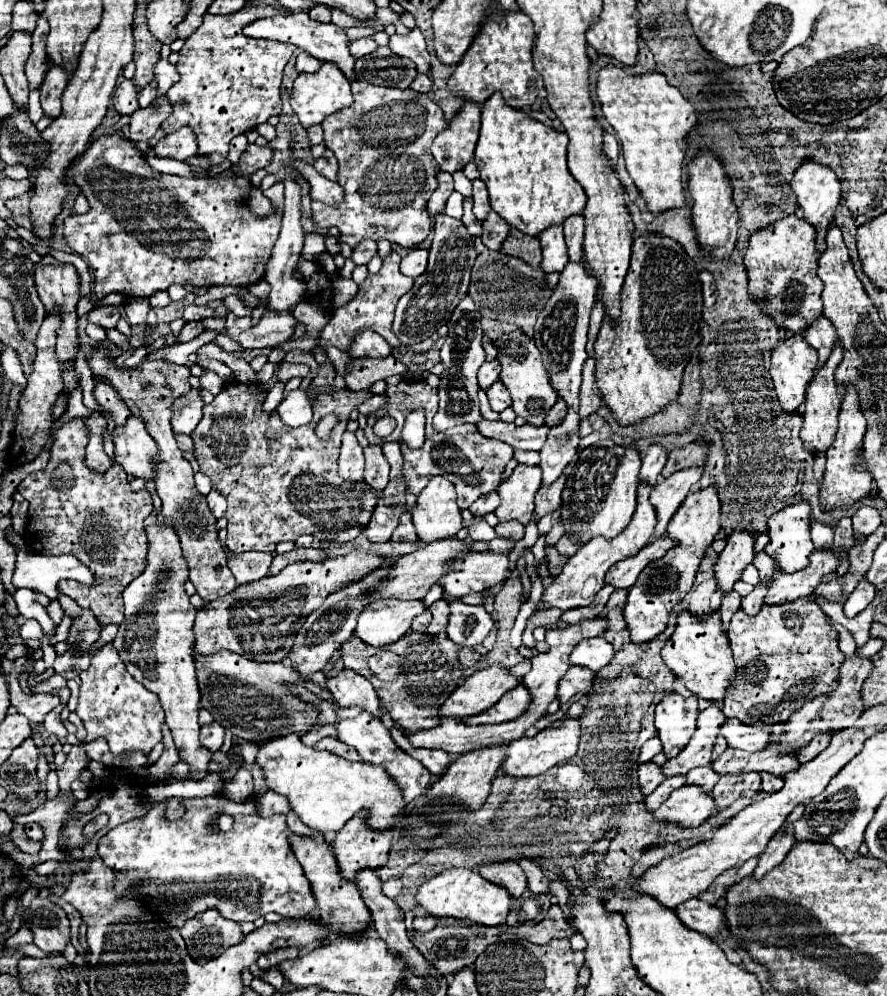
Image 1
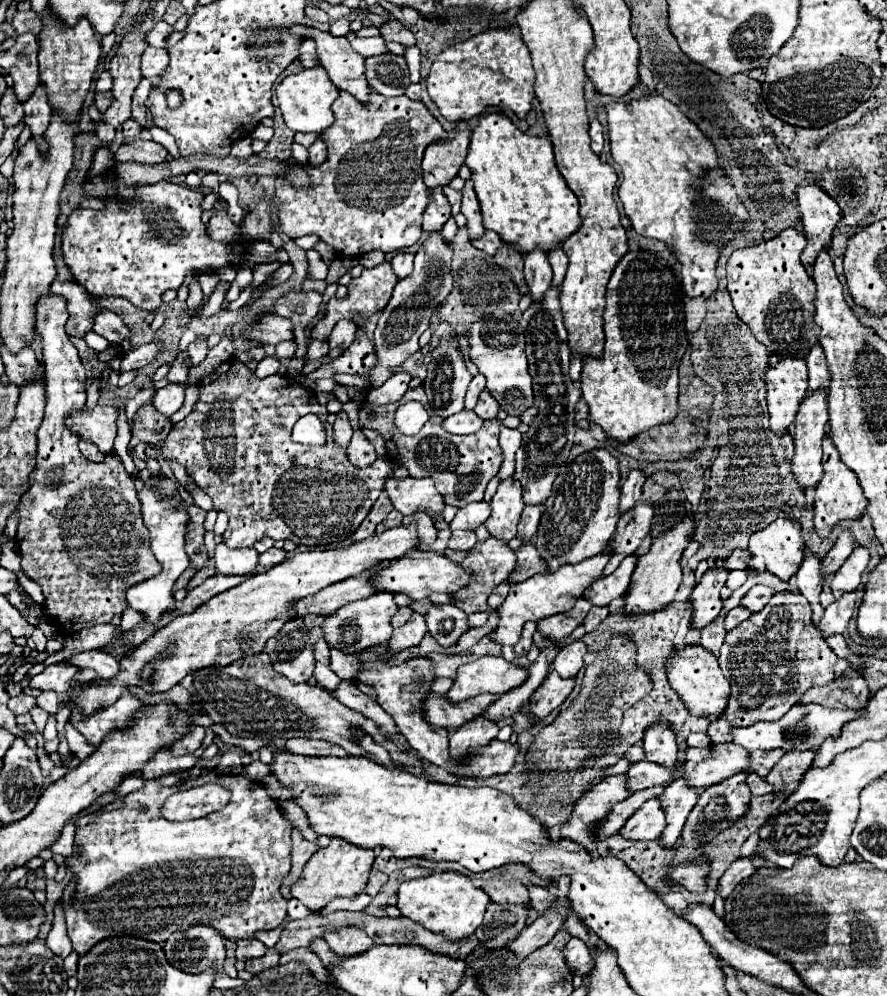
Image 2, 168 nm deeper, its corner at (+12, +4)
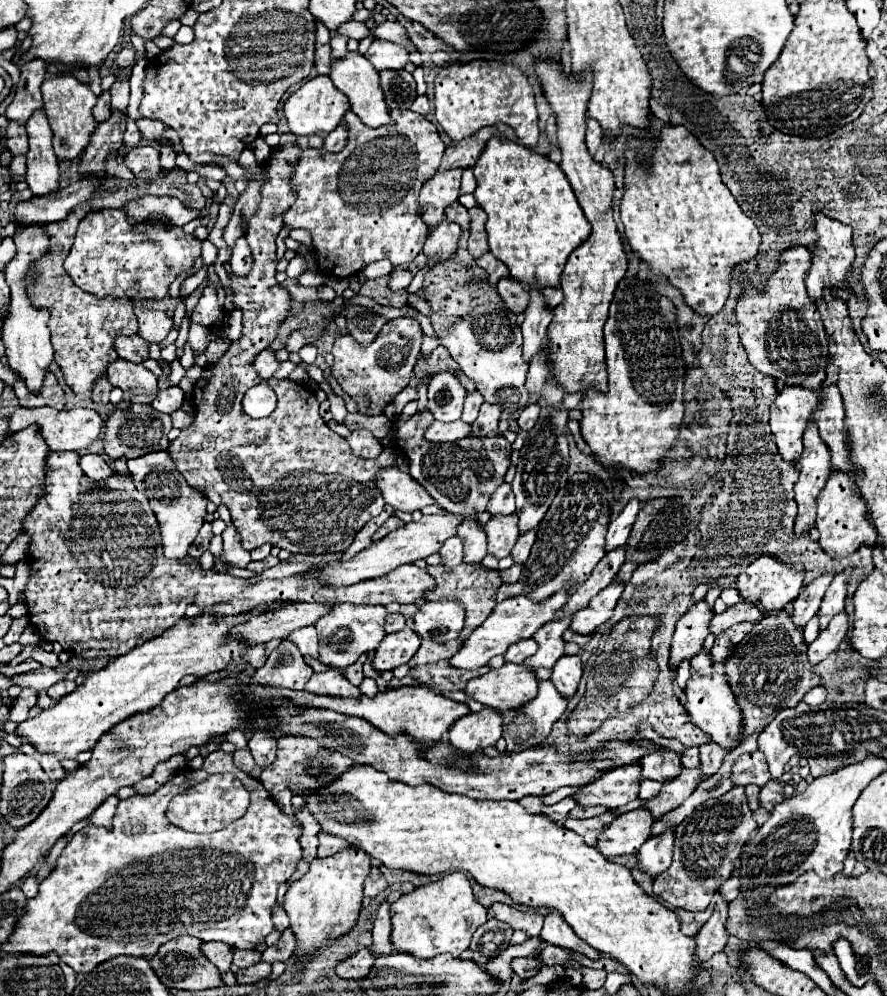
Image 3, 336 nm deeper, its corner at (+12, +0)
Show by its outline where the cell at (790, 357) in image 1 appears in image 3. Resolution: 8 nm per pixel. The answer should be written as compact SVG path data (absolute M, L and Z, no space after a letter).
M785 387L777 393L771 405L771 433L779 455L787 463L795 463L803 453L803 433L817 409L817 395L803 387Z

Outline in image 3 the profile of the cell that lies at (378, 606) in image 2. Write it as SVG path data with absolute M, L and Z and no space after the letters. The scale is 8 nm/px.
M353 603L335 605L333 611L329 611L329 615L323 615L315 623L319 635L319 661L333 669L345 669L353 665L363 653L375 651L385 637L383 631L385 617L387 611L383 605L353 605Z

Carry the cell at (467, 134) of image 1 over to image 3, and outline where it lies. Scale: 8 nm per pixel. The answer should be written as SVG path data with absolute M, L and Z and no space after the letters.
M449 169L443 173L435 173L435 177L429 179L421 189L419 207L421 207L421 217L425 219L427 229L437 227L437 223L443 221L445 207L457 201L461 173L463 169Z

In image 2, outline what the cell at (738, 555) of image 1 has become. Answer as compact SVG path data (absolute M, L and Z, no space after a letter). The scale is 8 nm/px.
M721 561L715 563L711 569L705 571L705 575L701 577L701 581L695 585L691 599L693 599L693 617L691 623L693 627L701 629L707 623L711 623L721 607L723 607L723 599L719 595L721 587L725 587L729 571L721 567Z

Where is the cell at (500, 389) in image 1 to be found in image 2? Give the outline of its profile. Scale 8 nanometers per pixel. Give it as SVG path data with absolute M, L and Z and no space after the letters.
M481 391L479 395L479 401L473 409L481 419L493 419L497 417L497 411L499 411L499 403L493 399L493 395L489 395L489 391Z

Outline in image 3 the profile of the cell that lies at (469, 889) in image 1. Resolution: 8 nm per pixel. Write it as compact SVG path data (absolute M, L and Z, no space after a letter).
M449 873L443 879L417 887L407 895L401 895L391 905L391 943L397 953L409 953L419 959L431 959L441 953L459 957L479 925L487 921L487 909L483 909L471 891L465 873Z

